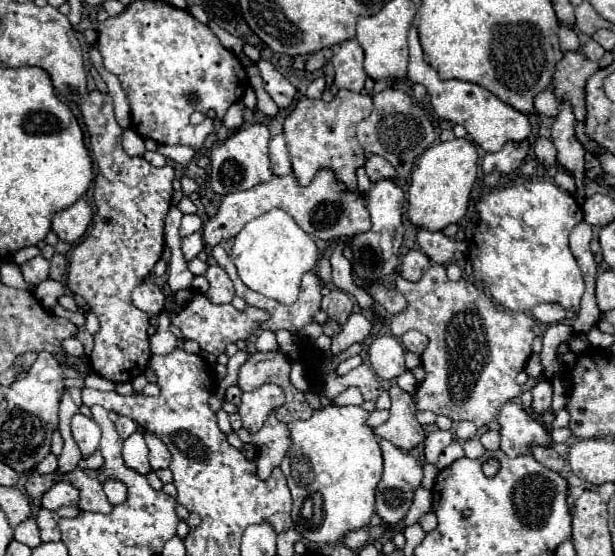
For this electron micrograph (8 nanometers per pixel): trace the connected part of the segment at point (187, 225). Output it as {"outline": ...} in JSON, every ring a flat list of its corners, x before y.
{"outline":[[195,214,195,216,183,216,183,222,181,222,181,228,179,228,179,236,181,238,185,238,185,236,189,236,191,232,195,232,195,230,201,230,201,218]]}

